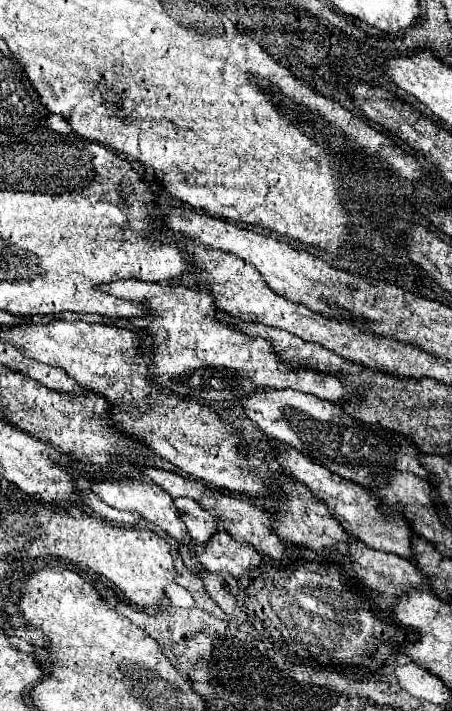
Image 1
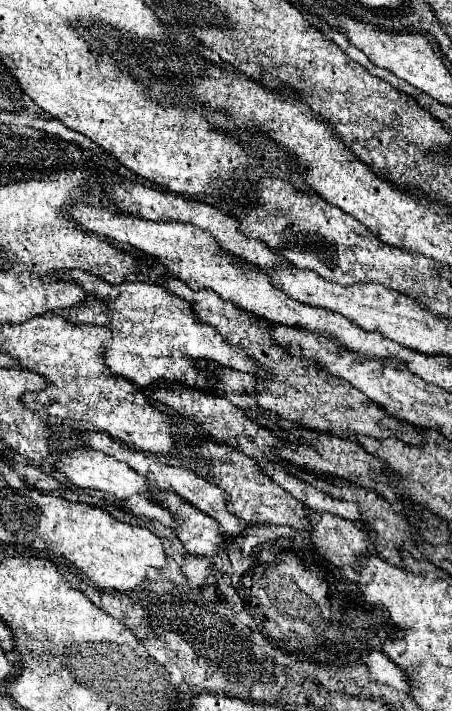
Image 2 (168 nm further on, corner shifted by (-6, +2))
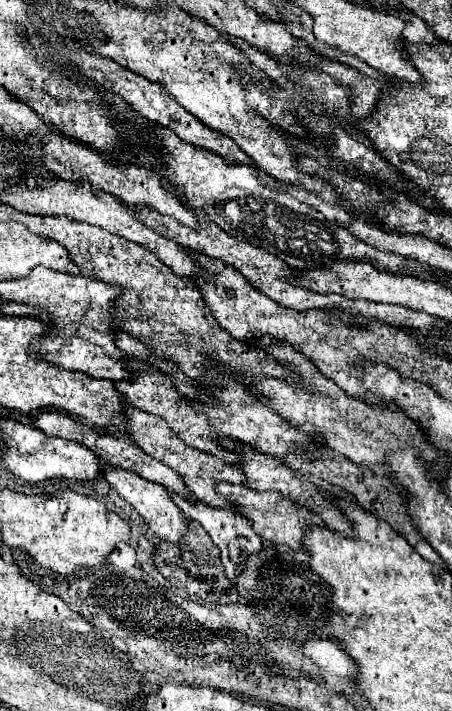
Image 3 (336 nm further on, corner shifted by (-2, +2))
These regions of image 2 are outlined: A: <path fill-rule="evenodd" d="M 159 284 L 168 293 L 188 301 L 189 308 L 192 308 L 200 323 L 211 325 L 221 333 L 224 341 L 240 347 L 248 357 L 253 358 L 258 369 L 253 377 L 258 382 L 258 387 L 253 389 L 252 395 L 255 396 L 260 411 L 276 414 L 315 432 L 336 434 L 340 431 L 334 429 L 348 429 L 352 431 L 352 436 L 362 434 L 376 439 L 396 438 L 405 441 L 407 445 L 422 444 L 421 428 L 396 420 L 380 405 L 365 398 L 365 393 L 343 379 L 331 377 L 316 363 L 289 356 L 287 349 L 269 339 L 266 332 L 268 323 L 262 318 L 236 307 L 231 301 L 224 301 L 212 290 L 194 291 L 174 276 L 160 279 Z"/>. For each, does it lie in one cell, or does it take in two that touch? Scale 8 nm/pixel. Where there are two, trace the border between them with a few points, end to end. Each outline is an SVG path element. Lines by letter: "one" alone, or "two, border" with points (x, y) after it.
A: one

